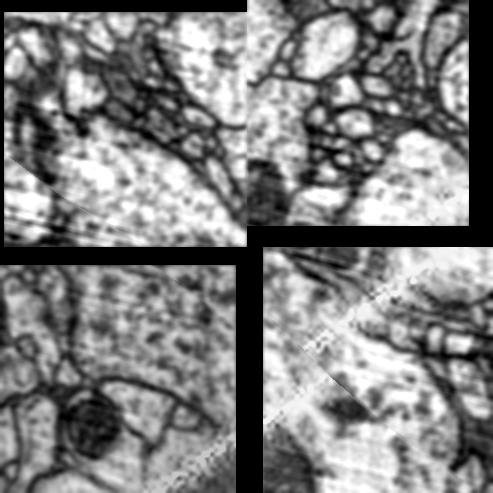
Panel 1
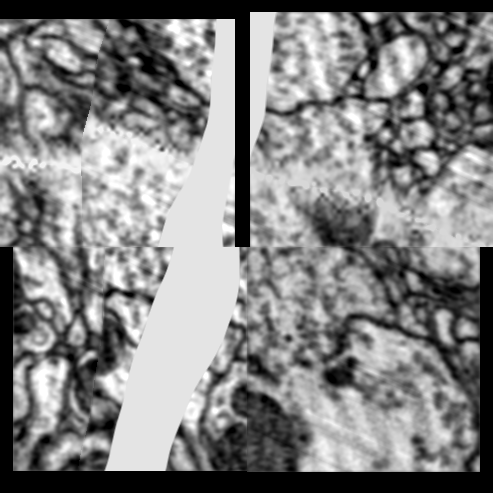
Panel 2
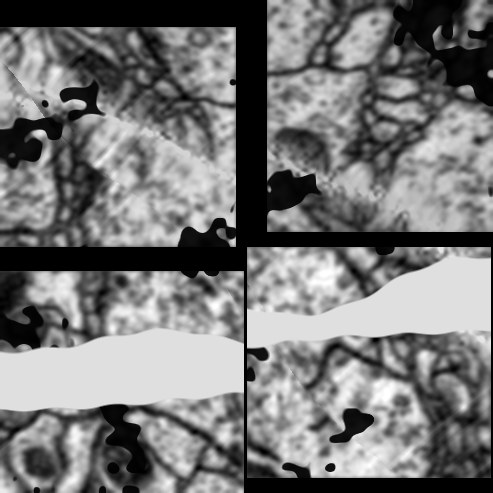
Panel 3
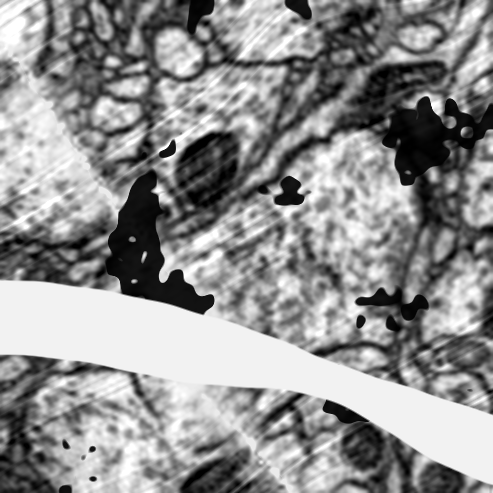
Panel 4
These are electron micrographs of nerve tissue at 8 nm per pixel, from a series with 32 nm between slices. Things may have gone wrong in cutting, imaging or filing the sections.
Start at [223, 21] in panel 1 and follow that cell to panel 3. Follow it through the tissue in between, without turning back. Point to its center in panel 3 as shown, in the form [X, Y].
[284, 17]

